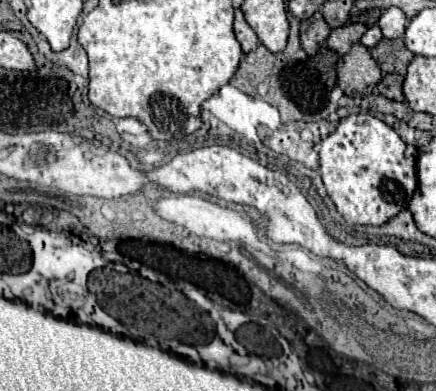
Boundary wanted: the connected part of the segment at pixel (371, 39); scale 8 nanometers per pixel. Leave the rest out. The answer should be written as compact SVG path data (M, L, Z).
M372 25L372 27L368 27L368 31L362 35L362 39L360 39L360 43L362 45L366 45L368 49L372 49L378 41L382 39L382 33L380 33L380 27L378 25Z

